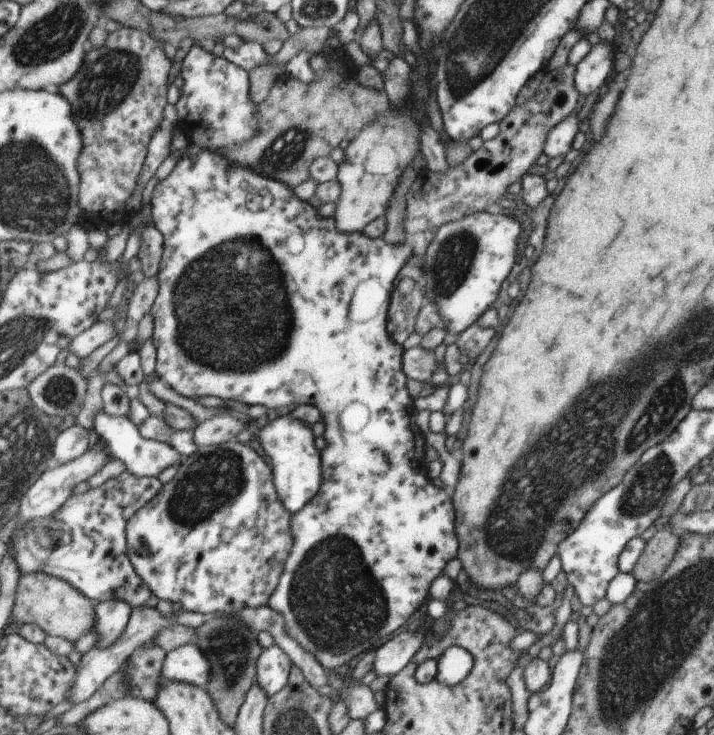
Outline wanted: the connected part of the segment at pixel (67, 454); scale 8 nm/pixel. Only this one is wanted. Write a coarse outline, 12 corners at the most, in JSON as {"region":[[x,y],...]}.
{"region":[[75,424],[60,433],[54,462],[83,457],[90,429]]}

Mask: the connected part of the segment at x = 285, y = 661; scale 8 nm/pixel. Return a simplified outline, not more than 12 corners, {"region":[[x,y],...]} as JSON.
{"region":[[276,644],[260,653],[256,681],[268,698],[288,684],[293,665]]}

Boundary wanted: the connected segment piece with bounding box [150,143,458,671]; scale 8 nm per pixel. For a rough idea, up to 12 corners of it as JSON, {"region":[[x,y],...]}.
{"region":[[196,143],[156,184],[160,380],[314,402],[268,605],[327,671],[458,554],[387,329],[412,243]]}

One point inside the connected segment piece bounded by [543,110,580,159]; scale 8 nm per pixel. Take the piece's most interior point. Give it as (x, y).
(559, 139)

